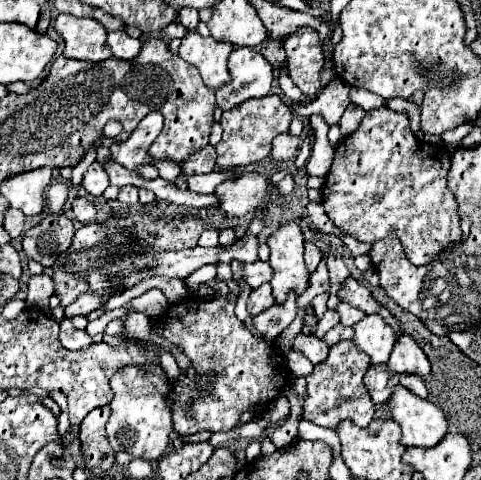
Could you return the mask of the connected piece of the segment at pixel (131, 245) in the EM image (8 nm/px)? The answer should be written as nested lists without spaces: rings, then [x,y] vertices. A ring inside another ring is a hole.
[[[161,210],[137,212],[125,218],[109,218],[101,224],[81,226],[75,236],[71,250],[59,256],[59,262],[53,266],[55,294],[61,300],[61,306],[73,304],[81,292],[95,292],[99,296],[115,296],[123,292],[119,288],[121,278],[127,274],[139,272],[147,264],[147,256],[153,252],[165,250],[185,250],[195,248],[203,230],[221,230],[217,226],[205,224],[199,216],[189,214],[165,214]]]

